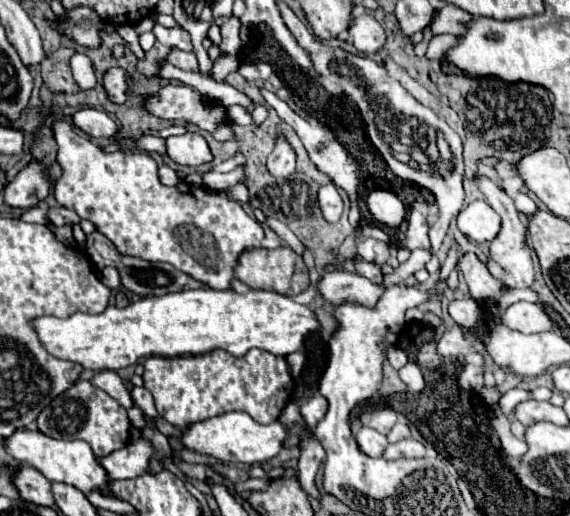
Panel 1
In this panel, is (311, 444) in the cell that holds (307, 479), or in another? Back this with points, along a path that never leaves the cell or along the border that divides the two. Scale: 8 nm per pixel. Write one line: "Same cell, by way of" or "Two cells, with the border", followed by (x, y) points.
Same cell, by way of (309, 462)

